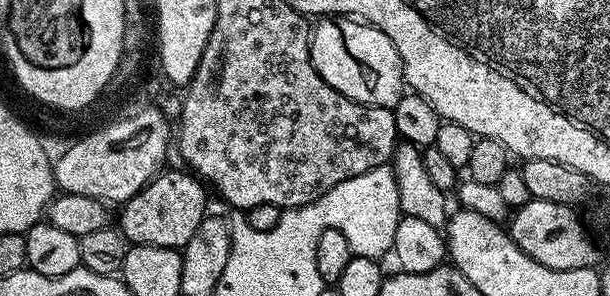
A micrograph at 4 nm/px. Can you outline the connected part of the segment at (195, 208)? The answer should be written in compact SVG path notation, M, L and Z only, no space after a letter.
M168 170L151 178L141 194L132 196L121 207L120 231L127 243L178 250L192 240L196 228L200 228L202 219L207 217L203 183L193 173L181 174L178 170Z

